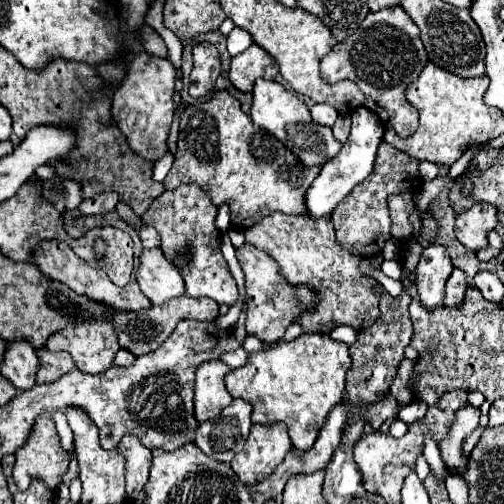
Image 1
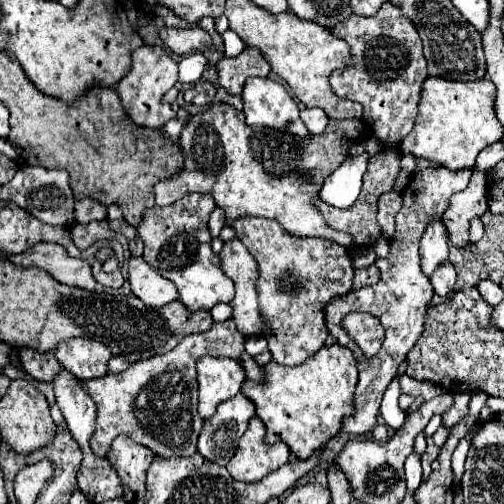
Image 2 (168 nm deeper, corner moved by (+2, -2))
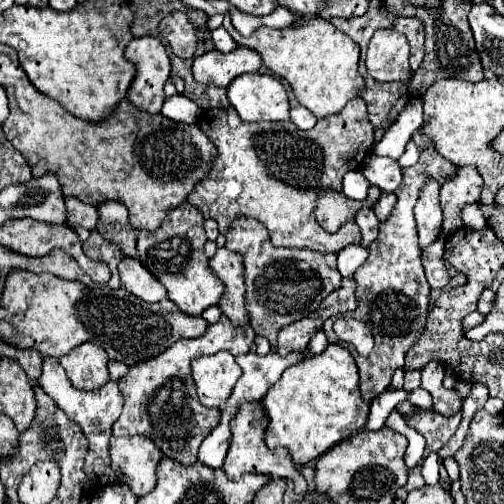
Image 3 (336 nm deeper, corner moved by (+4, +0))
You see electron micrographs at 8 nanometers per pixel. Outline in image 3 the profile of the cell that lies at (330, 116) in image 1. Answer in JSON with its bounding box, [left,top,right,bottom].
[291,106,317,130]

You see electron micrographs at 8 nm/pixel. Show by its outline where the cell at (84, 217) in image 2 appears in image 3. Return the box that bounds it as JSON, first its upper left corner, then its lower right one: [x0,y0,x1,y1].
[67,198,97,230]

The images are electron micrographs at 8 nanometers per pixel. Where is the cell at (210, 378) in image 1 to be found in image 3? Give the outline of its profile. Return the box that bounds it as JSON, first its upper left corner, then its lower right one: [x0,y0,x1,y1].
[191,352,241,408]

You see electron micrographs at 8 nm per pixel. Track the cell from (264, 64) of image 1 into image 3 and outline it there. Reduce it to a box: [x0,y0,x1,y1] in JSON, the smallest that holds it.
[193,46,263,88]

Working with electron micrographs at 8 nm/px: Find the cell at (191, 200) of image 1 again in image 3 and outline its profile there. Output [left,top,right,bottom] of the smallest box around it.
[137,202,223,316]

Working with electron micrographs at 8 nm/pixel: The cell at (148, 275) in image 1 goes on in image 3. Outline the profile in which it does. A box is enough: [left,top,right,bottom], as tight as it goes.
[119,258,167,302]

